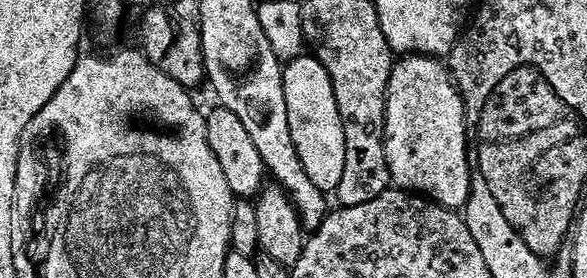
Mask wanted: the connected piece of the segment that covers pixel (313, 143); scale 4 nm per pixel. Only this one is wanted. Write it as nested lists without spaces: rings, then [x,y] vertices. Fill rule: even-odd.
[[[303,54],[285,61],[282,79],[286,81],[284,100],[288,106],[288,130],[292,130],[296,154],[300,154],[300,162],[304,162],[308,178],[312,178],[323,192],[333,193],[344,171],[344,130],[340,126],[340,110],[336,110],[336,94],[332,94],[332,78],[314,55]]]

